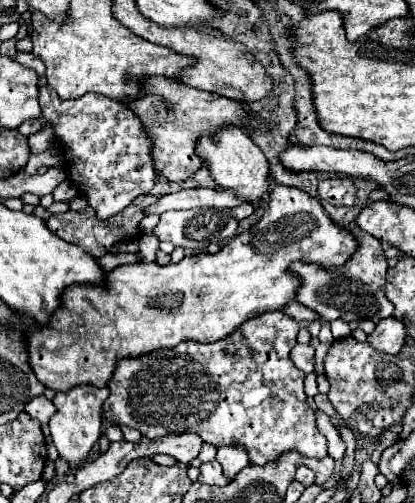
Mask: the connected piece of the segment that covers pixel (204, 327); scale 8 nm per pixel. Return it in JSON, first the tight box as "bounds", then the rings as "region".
{"bounds":[23,185,359,391],"region":[[[275,185],[271,195],[269,195],[269,205],[265,207],[265,213],[263,217],[259,219],[257,225],[253,225],[249,231],[241,233],[241,235],[235,235],[219,253],[211,255],[211,253],[197,253],[197,255],[187,255],[183,261],[179,263],[169,263],[165,267],[157,265],[157,263],[135,263],[135,265],[121,265],[117,269],[113,269],[111,273],[105,273],[105,285],[103,287],[95,287],[95,285],[75,285],[75,287],[67,287],[67,291],[63,293],[63,307],[59,307],[59,311],[55,311],[55,317],[51,319],[51,323],[47,327],[35,327],[33,323],[29,323],[29,319],[23,319],[23,327],[27,331],[27,345],[29,345],[29,363],[31,363],[31,369],[35,371],[37,379],[53,389],[53,391],[69,391],[73,387],[79,387],[79,385],[93,385],[93,387],[105,387],[111,377],[113,377],[113,371],[117,367],[117,361],[125,359],[125,357],[139,357],[139,355],[147,355],[147,353],[153,353],[155,349],[163,349],[163,347],[175,347],[183,341],[201,341],[201,343],[213,343],[213,341],[221,341],[225,337],[229,337],[235,329],[239,329],[245,321],[257,317],[257,315],[263,315],[267,311],[283,311],[287,307],[289,301],[295,299],[299,287],[301,287],[301,279],[299,275],[291,273],[289,271],[289,265],[295,263],[295,261],[301,261],[301,263],[315,263],[323,269],[335,269],[335,267],[341,267],[347,263],[347,259],[353,257],[353,253],[359,249],[359,243],[357,239],[353,237],[351,231],[345,231],[341,229],[337,223],[331,221],[331,217],[327,215],[327,211],[323,209],[323,205],[317,203],[317,199],[309,197],[305,191],[301,189],[293,189],[293,187],[281,187],[281,185]]]}

